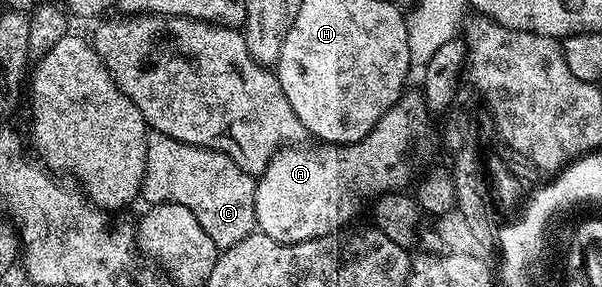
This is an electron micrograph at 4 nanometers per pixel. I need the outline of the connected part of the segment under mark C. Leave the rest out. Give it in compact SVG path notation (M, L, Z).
M151 132L146 139L146 170L142 179L141 200L150 205L176 203L180 207L188 207L196 215L196 223L204 227L208 239L218 245L219 250L240 243L252 232L255 232L258 220L254 210L255 174L244 171L228 159L219 149L205 149L188 143L180 143L163 133Z

